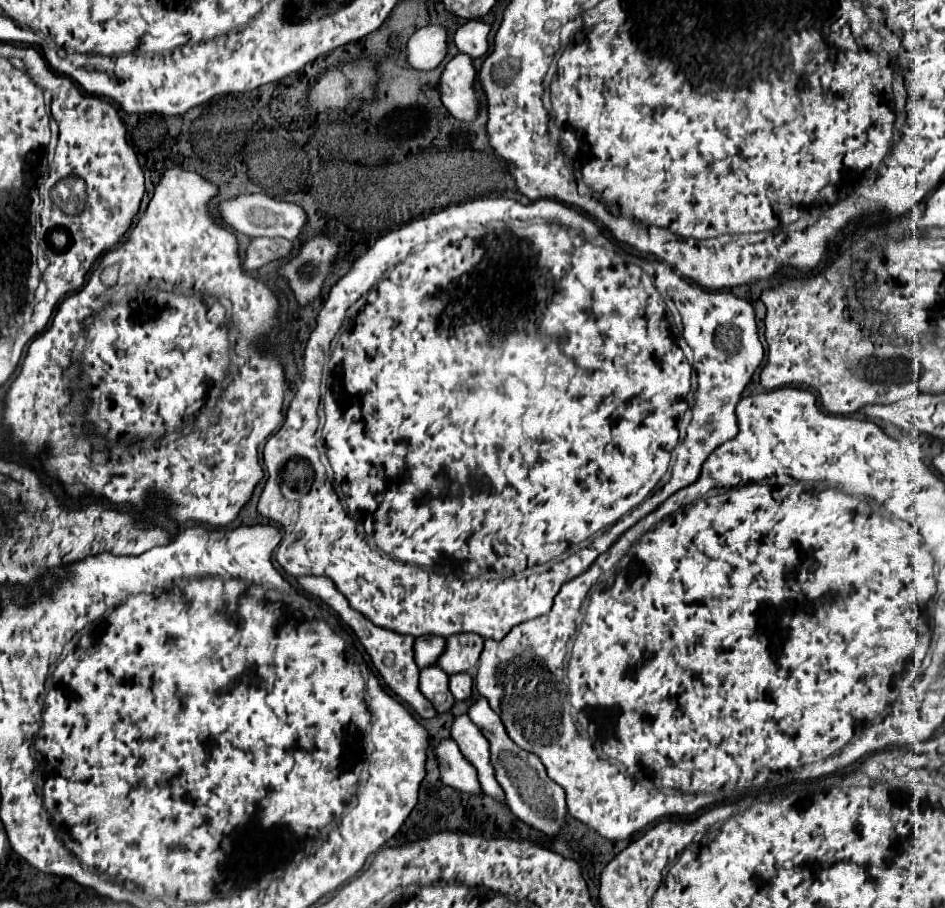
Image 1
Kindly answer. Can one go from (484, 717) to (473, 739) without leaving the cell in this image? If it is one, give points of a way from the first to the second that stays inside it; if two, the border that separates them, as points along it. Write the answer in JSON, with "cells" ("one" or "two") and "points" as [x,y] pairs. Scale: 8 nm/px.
{"cells":"two","points":[[467,714],[472,723],[482,730],[484,737],[488,740],[490,761],[494,768],[497,782],[503,789],[504,803]]}

